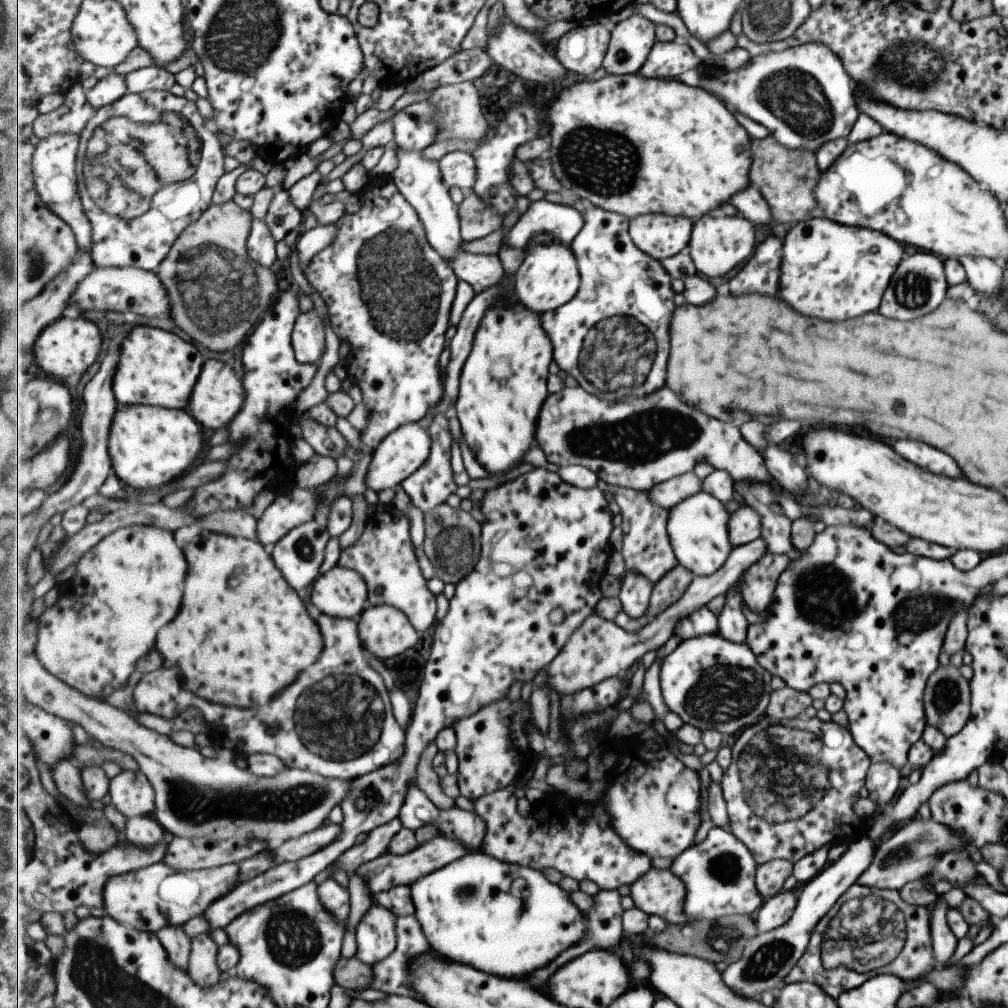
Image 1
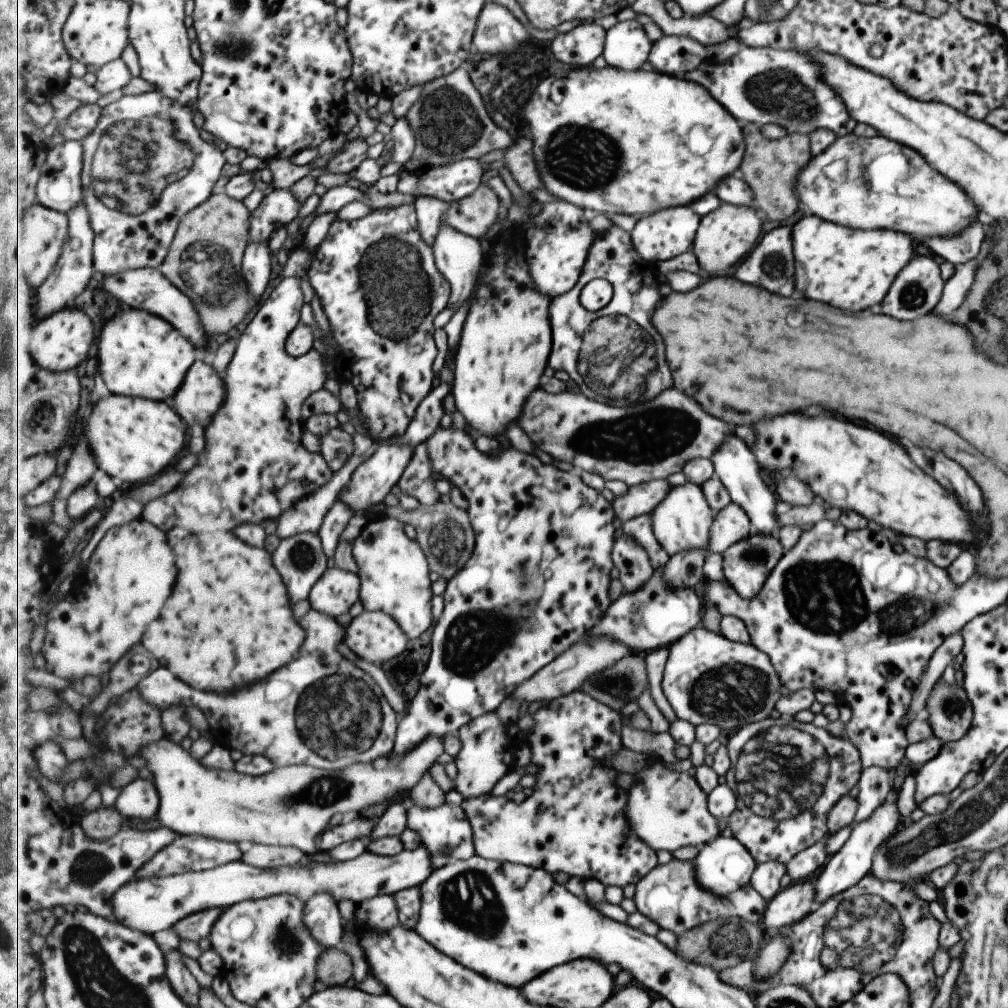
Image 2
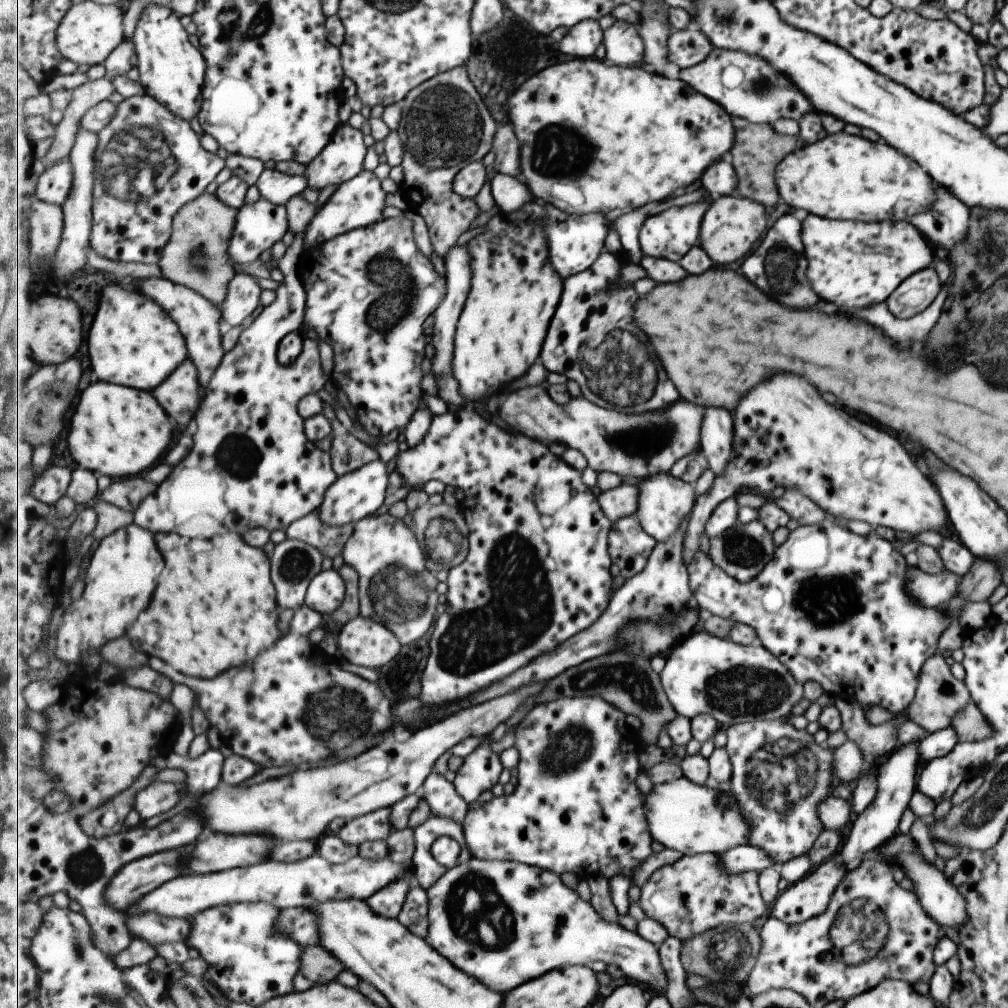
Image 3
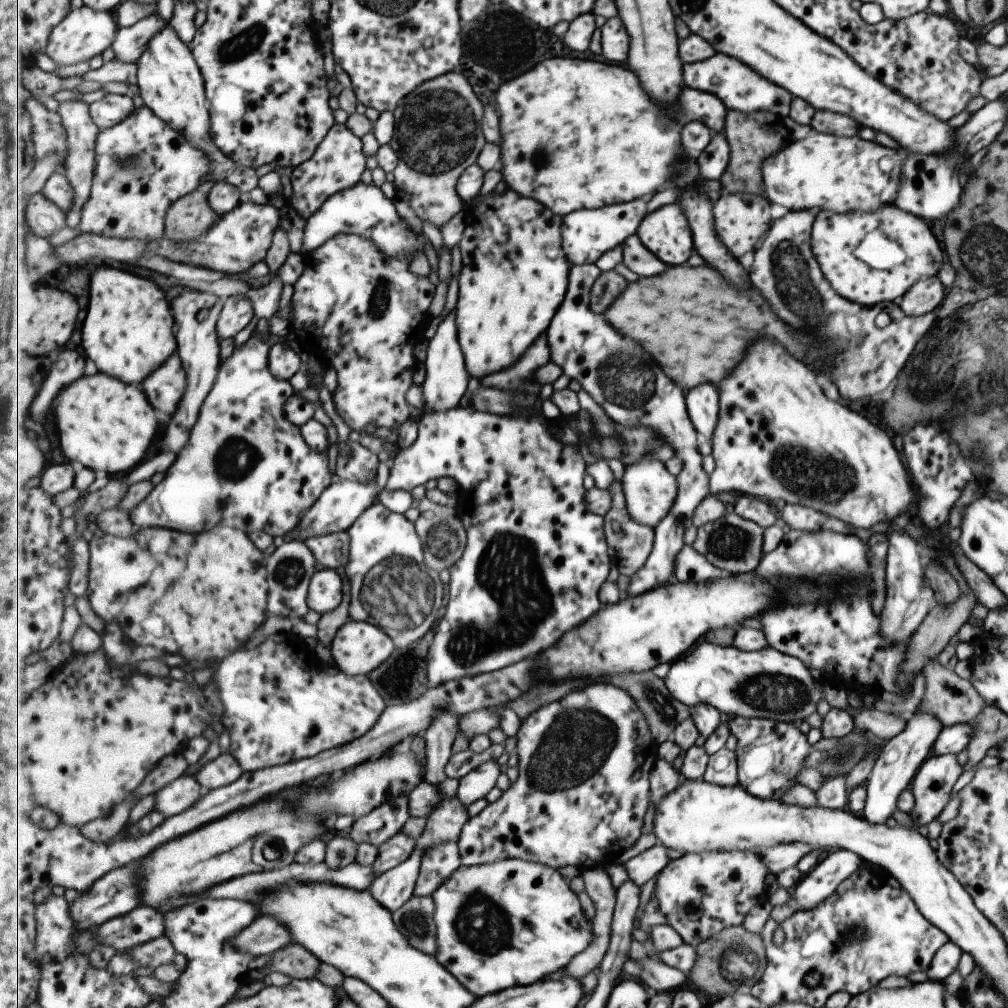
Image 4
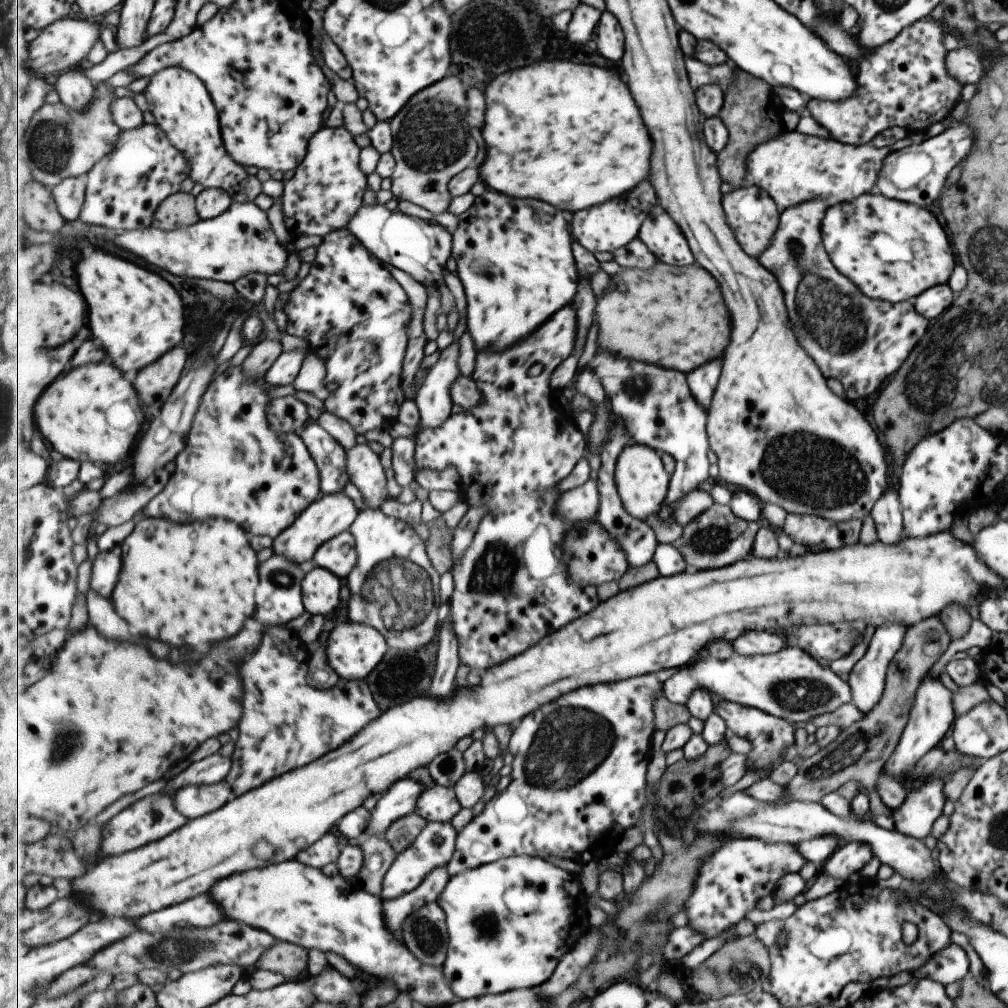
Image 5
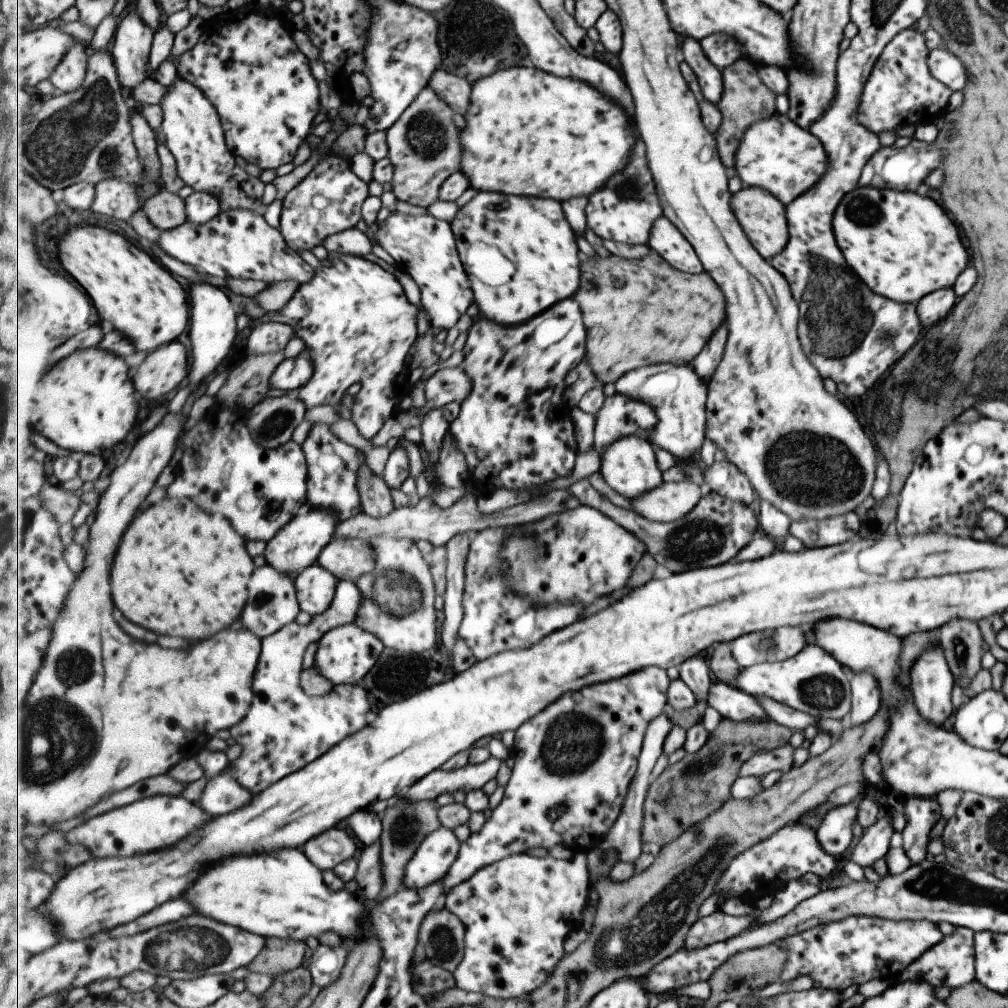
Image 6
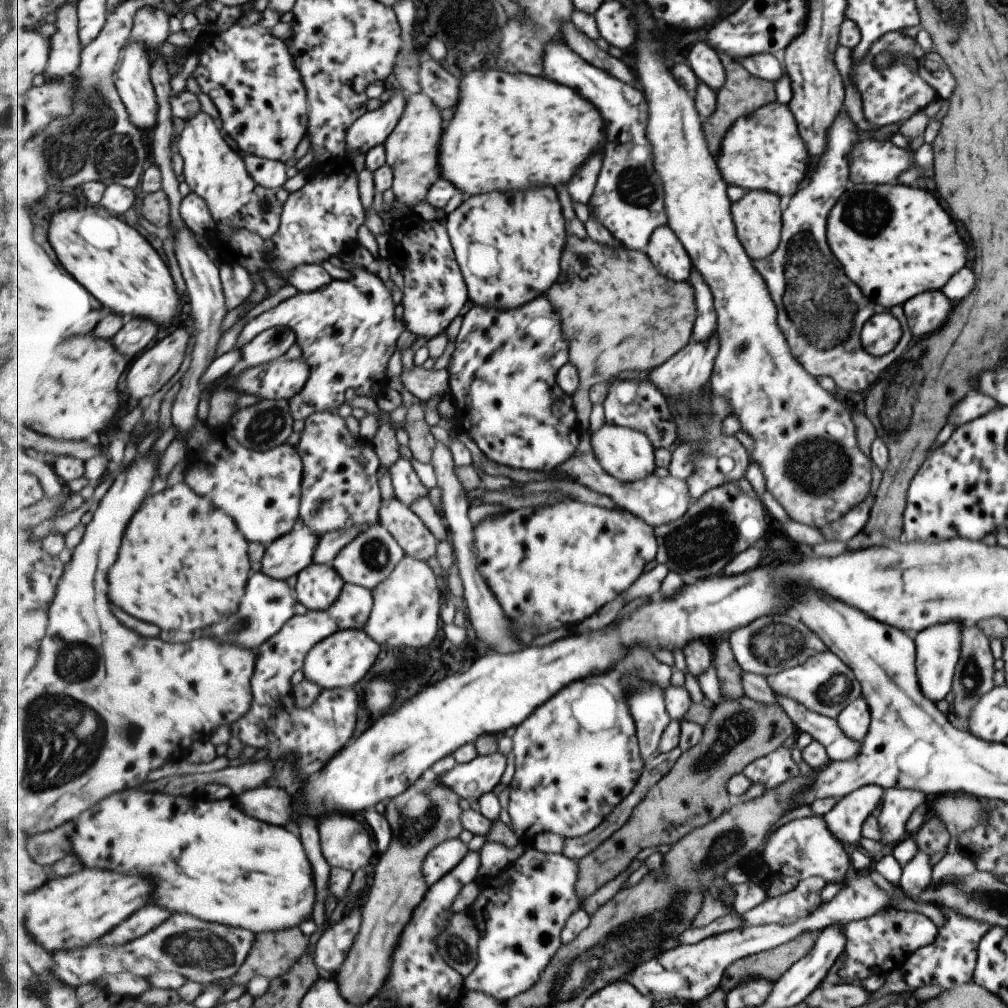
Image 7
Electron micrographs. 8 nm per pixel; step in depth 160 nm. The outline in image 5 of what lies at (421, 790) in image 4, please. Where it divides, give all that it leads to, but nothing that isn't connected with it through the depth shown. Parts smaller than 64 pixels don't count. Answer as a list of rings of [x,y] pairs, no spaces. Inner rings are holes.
[[[434,783],[421,795],[416,812],[422,813],[428,821],[451,823],[461,809],[463,806],[452,786],[444,787]]]

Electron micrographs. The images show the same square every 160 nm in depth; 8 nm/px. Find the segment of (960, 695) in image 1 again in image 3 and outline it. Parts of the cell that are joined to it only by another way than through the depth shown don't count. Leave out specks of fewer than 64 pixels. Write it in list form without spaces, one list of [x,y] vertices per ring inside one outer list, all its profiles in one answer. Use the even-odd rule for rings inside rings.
[[[968,703],[962,711],[959,711],[950,722],[950,726],[956,732],[959,743],[970,743],[986,739],[992,732],[992,726],[984,719],[976,704]]]

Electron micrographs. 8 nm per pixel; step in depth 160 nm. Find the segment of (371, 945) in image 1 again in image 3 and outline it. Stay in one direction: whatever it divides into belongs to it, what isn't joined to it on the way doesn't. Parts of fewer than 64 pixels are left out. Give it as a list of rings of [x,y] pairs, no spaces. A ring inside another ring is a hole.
[[[412,871],[409,876],[397,879],[395,882],[379,890],[379,892],[376,892],[367,900],[370,907],[374,909],[376,913],[381,912],[383,916],[398,918],[410,893],[410,880],[413,878],[413,875]]]

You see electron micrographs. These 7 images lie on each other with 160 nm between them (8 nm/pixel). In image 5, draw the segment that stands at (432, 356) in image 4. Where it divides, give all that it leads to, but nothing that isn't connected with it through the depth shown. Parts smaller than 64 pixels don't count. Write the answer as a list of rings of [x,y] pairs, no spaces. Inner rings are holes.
[[[450,344],[441,351],[439,361],[431,368],[427,380],[418,390],[414,401],[419,408],[419,426],[438,429],[453,414],[452,384],[459,378],[459,344]]]

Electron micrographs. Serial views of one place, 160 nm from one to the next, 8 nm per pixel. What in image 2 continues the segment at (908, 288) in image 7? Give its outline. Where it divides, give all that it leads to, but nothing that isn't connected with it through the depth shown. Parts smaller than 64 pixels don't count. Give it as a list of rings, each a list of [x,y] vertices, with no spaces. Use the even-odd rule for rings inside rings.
[[[813,215],[801,217],[792,228],[795,228],[794,288],[801,290],[809,300],[839,310],[859,312],[871,304],[879,304],[898,272],[913,258],[909,236],[893,230],[853,230]]]

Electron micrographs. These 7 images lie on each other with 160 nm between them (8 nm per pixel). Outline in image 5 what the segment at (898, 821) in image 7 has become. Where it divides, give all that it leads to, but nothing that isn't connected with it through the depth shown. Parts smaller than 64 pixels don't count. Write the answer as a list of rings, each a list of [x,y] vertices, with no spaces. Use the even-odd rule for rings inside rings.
[[[851,841],[840,844],[839,848],[818,867],[818,873],[846,880],[849,874],[858,872],[861,867],[872,857],[869,844]]]

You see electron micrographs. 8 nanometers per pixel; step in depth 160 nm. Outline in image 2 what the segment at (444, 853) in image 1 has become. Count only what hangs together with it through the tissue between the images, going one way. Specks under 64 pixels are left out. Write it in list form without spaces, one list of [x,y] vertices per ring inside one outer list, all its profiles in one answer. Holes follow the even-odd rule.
[[[423,846],[384,857],[365,851],[350,861],[327,861],[321,855],[304,856],[297,866],[263,870],[245,862],[231,862],[202,872],[183,872],[172,876],[147,876],[132,879],[113,896],[113,914],[125,927],[157,935],[172,929],[189,916],[211,908],[234,907],[245,900],[291,895],[309,902],[319,893],[331,893],[338,902],[352,900],[357,906],[379,895],[421,886],[434,872],[434,860]]]

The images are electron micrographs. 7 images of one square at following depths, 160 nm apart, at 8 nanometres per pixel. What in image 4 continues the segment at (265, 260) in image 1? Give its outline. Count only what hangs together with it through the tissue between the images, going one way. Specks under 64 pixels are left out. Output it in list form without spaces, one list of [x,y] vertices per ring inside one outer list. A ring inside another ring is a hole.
[[[243,295],[227,298],[218,320],[218,334],[221,338],[235,338],[241,330],[245,330],[255,318],[253,303]]]

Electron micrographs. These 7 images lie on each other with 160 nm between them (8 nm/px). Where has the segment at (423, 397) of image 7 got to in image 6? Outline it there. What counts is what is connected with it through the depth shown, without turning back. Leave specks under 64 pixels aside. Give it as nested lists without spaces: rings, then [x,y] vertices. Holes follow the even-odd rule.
[[[463,364],[439,369],[426,380],[424,385],[426,403],[421,410],[425,414],[455,400],[462,403],[468,398],[473,388],[472,380]]]

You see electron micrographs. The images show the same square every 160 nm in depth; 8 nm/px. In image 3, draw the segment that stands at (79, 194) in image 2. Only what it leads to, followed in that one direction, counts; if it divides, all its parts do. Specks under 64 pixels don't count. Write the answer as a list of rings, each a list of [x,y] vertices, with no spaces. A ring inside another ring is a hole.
[[[67,157],[47,170],[39,169],[36,196],[45,202],[63,206],[69,198],[74,181],[74,170]]]

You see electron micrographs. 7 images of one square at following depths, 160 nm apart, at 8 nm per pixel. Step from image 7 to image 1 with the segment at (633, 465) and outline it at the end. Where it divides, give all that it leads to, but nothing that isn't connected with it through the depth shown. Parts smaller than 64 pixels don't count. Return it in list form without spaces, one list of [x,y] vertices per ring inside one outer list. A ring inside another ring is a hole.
[[[703,490],[671,509],[667,530],[679,563],[689,572],[696,576],[713,576],[726,564],[735,550],[730,536],[731,515],[725,510],[725,503]]]

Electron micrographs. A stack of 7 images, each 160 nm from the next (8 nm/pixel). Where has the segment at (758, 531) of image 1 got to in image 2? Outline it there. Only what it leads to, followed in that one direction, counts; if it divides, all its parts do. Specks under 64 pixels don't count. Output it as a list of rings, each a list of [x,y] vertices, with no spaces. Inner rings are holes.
[[[735,501],[723,507],[711,529],[710,550],[722,554],[732,544],[746,539],[753,532],[749,513]]]

